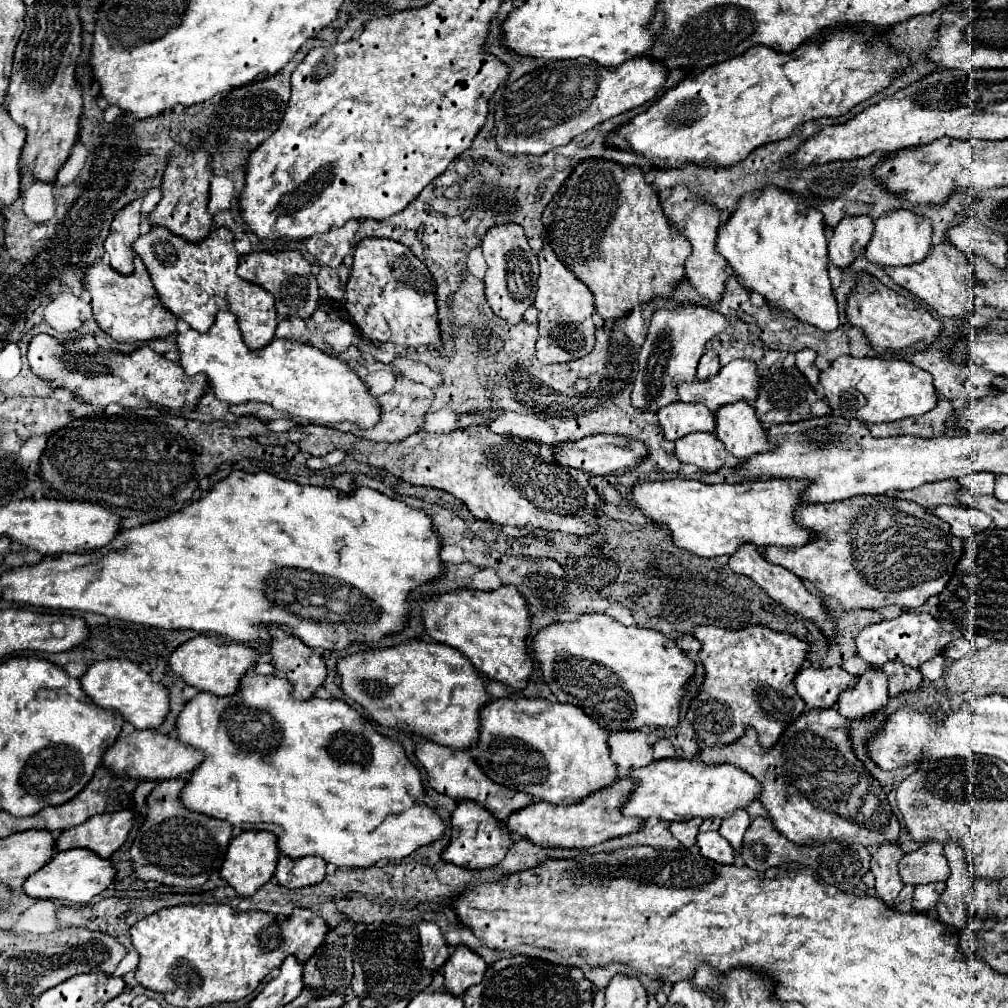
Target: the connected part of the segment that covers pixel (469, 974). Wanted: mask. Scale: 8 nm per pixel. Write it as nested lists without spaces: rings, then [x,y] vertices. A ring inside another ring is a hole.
[[[456,948],[442,966],[442,972],[446,978],[446,990],[454,996],[462,996],[470,986],[478,984],[484,978],[486,964],[470,948]]]

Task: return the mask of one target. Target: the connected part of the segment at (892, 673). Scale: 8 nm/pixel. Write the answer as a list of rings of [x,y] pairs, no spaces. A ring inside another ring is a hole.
[[[894,660],[894,662],[884,664],[884,672],[888,674],[890,696],[896,696],[896,694],[906,692],[906,690],[920,688],[922,672],[918,668],[908,668],[906,664],[900,664]]]

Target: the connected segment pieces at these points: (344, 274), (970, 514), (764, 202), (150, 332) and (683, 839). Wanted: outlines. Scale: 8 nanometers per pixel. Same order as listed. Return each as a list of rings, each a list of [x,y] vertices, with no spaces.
[[[344,264],[340,268],[320,266],[320,270],[316,274],[316,280],[318,280],[318,286],[326,292],[326,296],[330,296],[332,300],[344,300],[348,276],[350,276],[350,270]]]
[[[934,506],[932,512],[944,522],[948,522],[952,534],[958,538],[968,538],[978,532],[984,532],[992,524],[992,518],[968,506]]]
[[[764,188],[760,196],[744,196],[736,212],[718,230],[716,250],[730,262],[742,286],[754,290],[792,312],[798,320],[808,322],[824,332],[838,328],[838,310],[828,278],[828,240],[824,234],[824,216],[816,208],[802,212],[800,200],[780,192],[780,188]]]
[[[134,256],[134,272],[132,274],[120,274],[120,272],[112,270],[106,260],[102,260],[102,258],[96,260],[96,264],[92,264],[88,268],[86,276],[84,276],[84,288],[92,296],[92,314],[94,314],[94,320],[98,322],[98,326],[104,332],[108,332],[118,342],[140,342],[140,340],[166,338],[168,334],[176,332],[176,316],[172,316],[172,312],[168,312],[160,304],[160,298],[156,296],[156,290],[154,290],[154,284],[150,280],[150,274],[148,274],[144,262],[138,256]]]
[[[700,818],[672,822],[672,824],[670,824],[670,832],[672,832],[672,836],[674,836],[684,848],[690,848],[690,846],[696,844],[696,836],[698,836],[700,824],[702,824]]]

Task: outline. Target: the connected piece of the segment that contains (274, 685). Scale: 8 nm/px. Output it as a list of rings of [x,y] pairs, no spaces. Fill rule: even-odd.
[[[248,672],[244,678],[240,678],[240,688],[232,696],[214,696],[206,692],[198,692],[192,700],[186,702],[184,710],[176,718],[176,730],[178,730],[178,740],[182,744],[188,744],[204,754],[204,762],[192,770],[190,780],[180,792],[180,802],[192,812],[200,812],[218,820],[228,822],[234,828],[244,828],[244,824],[260,824],[260,822],[270,822],[280,826],[280,840],[278,848],[282,854],[290,858],[304,858],[304,856],[320,856],[324,862],[334,864],[336,868],[368,868],[374,866],[378,860],[402,860],[408,854],[412,854],[416,848],[430,844],[438,840],[444,834],[444,824],[442,820],[434,814],[430,806],[424,804],[424,788],[422,788],[422,776],[416,770],[416,766],[406,758],[404,748],[380,736],[370,722],[360,718],[356,710],[352,710],[344,700],[336,698],[318,698],[312,696],[308,700],[294,700],[290,696],[292,684],[286,678],[278,676],[260,676]]]

